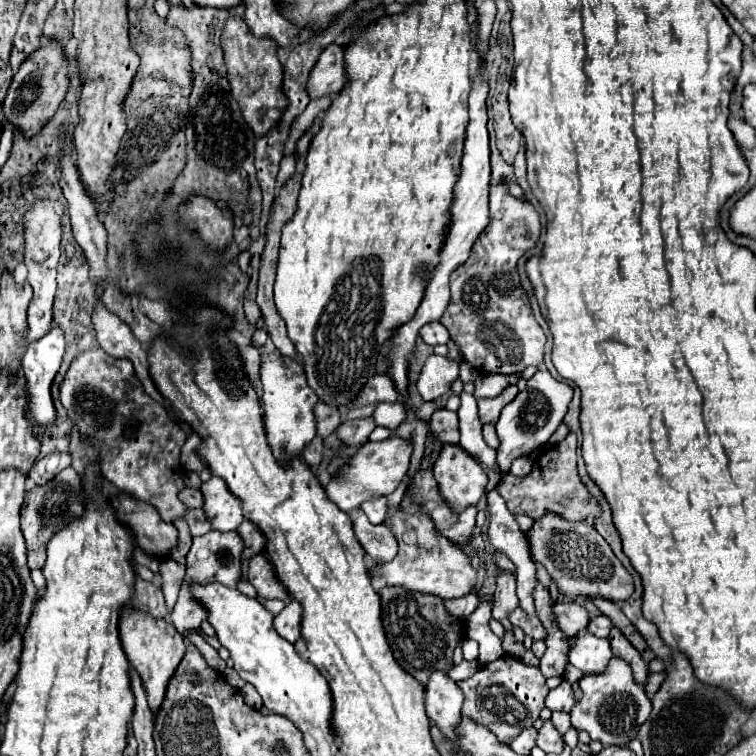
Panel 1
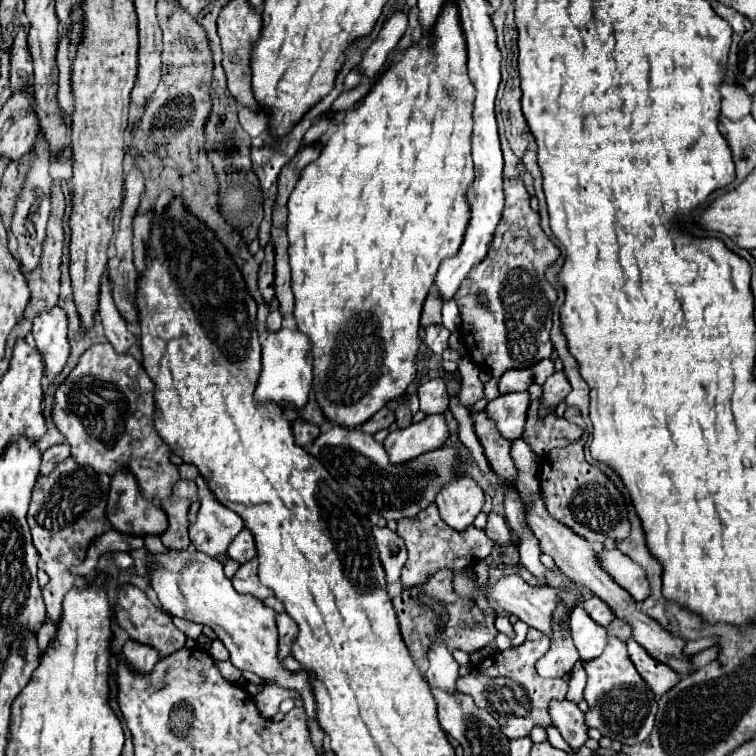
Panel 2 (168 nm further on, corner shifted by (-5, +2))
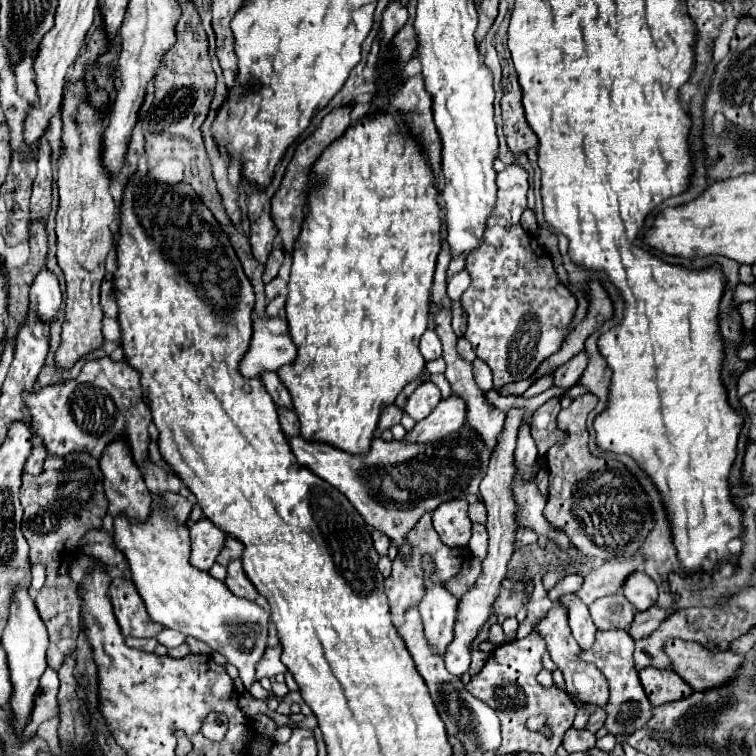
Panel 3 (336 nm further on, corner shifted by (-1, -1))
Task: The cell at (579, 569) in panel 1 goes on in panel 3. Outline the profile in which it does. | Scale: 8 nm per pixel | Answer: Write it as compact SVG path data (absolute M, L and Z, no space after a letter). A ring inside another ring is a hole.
M639 570L627 576L627 580L623 582L623 594L639 612L643 612L655 604L657 584L651 580L651 576Z

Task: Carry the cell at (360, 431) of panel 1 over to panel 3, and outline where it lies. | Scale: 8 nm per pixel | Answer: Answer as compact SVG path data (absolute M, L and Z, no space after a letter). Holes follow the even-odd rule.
M387 406L383 412L381 412L381 418L379 418L379 424L377 424L377 430L375 430L375 436L379 436L383 430L395 426L399 420L401 420L403 412L397 408L397 406Z

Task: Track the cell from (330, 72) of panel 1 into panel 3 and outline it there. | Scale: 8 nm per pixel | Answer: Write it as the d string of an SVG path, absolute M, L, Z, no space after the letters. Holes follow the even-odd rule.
M391 2L389 8L383 12L383 22L381 22L381 48L387 48L387 42L395 36L395 32L399 32L399 28L403 28L403 24L407 22L407 8L401 6L399 2Z

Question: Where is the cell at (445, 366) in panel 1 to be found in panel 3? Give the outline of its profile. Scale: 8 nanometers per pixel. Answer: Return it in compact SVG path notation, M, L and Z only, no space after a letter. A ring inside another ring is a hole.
M423 382L417 386L417 390L409 396L407 400L407 408L405 412L415 420L423 420L425 416L429 416L437 404L441 402L441 394L439 394L439 388L435 388L433 382Z

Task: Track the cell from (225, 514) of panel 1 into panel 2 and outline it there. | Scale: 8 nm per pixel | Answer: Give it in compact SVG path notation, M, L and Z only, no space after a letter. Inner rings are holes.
M209 493L201 499L197 521L189 525L189 539L197 547L197 551L219 559L227 553L229 543L241 529L241 517L219 501L215 501L215 497Z

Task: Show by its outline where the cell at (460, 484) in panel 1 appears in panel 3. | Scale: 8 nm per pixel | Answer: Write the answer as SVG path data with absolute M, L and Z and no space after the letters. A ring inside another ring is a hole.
M451 500L441 504L433 512L433 528L441 536L441 540L449 546L467 546L471 538L471 520L469 520L469 502L467 500Z

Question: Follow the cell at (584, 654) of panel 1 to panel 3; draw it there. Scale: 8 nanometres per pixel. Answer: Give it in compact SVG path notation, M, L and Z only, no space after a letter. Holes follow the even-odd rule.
M567 594L567 596L561 596L561 600L569 606L569 628L577 640L577 644L581 646L581 650L587 650L595 644L595 624L589 616L589 610L587 606L577 600L573 594Z

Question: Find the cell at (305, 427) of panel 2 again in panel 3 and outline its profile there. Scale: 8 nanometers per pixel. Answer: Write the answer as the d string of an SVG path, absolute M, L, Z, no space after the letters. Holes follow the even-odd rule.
M279 408L279 422L281 422L281 428L287 434L287 438L301 434L301 430L299 430L299 418L297 418L297 414L293 410Z

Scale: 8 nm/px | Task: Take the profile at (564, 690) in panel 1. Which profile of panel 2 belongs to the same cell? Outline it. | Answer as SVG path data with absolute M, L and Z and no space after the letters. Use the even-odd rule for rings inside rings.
M553 701L549 713L551 713L553 725L559 729L559 733L563 735L563 739L571 749L579 749L581 745L585 745L585 741L589 739L587 737L589 727L585 725L583 711L575 703Z

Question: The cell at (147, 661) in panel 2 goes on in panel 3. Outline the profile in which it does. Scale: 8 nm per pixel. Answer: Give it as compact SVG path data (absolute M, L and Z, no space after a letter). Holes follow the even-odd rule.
M127 638L127 646L137 648L137 650L153 652L155 646L157 646L157 640L155 638Z

